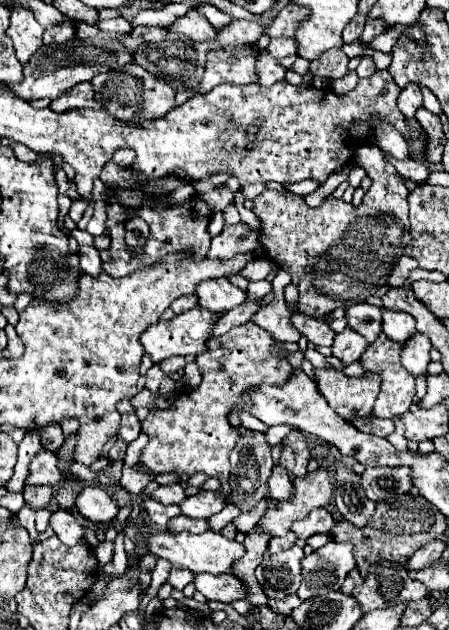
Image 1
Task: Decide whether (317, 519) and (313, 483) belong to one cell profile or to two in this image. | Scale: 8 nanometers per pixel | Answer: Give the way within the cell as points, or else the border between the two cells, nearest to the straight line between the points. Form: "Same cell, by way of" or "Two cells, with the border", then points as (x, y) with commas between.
Two cells, with the border (291, 534), (290, 528), (292, 527), (292, 524), (294, 522), (307, 518), (308, 514), (312, 512), (312, 510), (324, 507)

